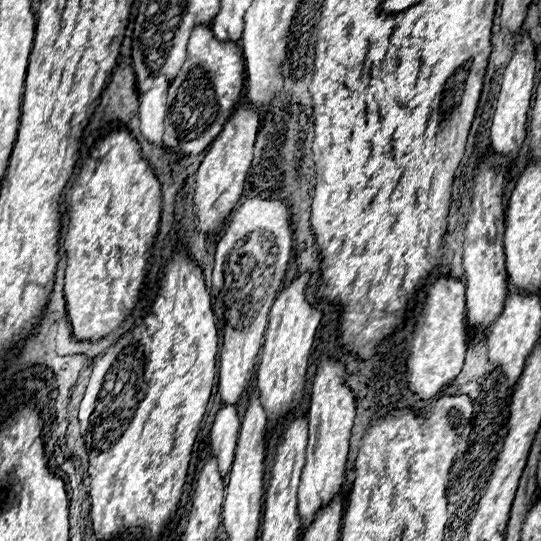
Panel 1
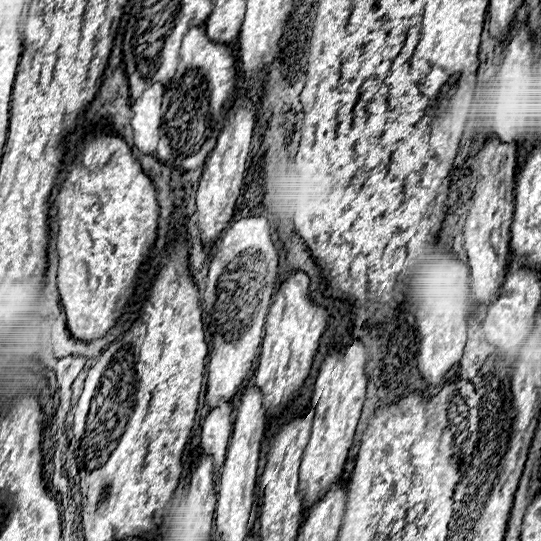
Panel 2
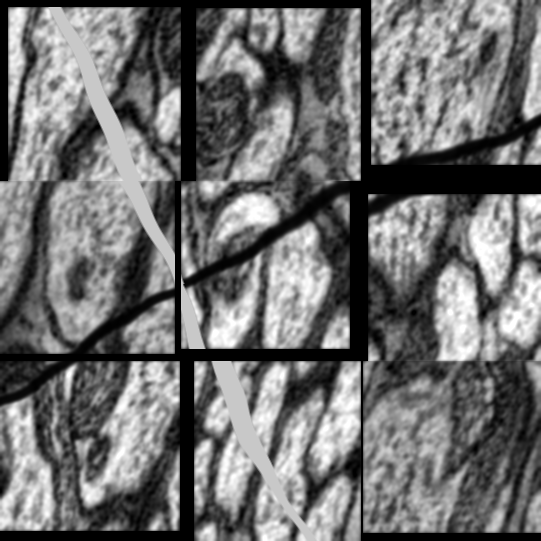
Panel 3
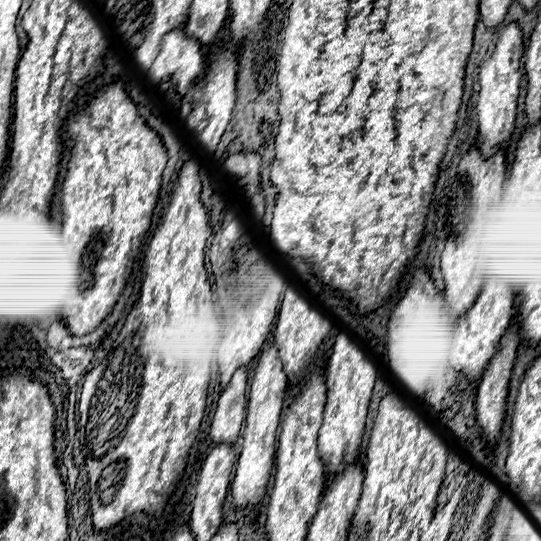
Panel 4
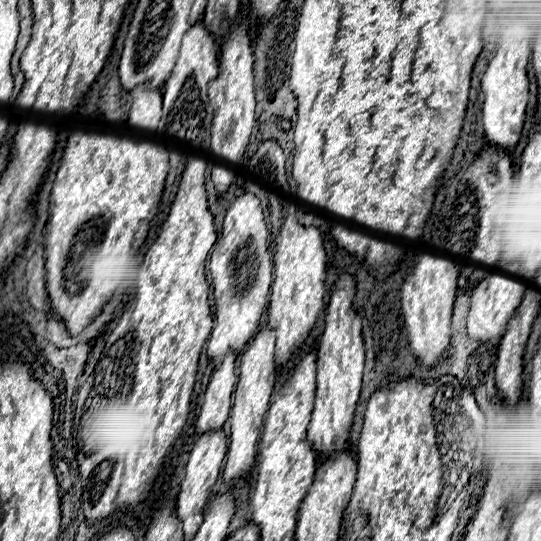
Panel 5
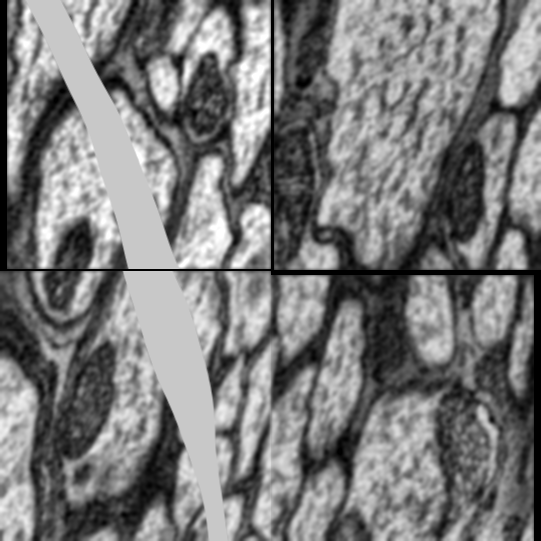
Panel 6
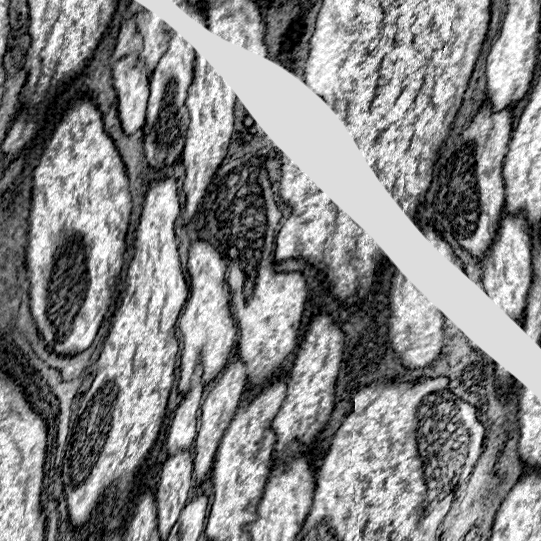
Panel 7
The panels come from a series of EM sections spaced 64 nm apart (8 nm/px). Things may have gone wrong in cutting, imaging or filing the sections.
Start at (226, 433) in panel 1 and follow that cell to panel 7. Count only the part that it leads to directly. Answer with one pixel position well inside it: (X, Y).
(183, 433)

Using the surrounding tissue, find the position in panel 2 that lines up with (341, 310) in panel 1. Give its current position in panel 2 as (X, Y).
(346, 306)

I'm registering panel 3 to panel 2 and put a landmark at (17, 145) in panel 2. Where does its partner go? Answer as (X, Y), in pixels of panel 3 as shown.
(28, 152)

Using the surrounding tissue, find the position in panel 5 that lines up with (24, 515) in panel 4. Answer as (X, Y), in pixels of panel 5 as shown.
(21, 511)

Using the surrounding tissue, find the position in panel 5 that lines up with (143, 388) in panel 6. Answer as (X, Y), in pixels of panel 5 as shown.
(169, 376)

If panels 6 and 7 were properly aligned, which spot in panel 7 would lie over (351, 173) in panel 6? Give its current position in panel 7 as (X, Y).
(313, 208)

